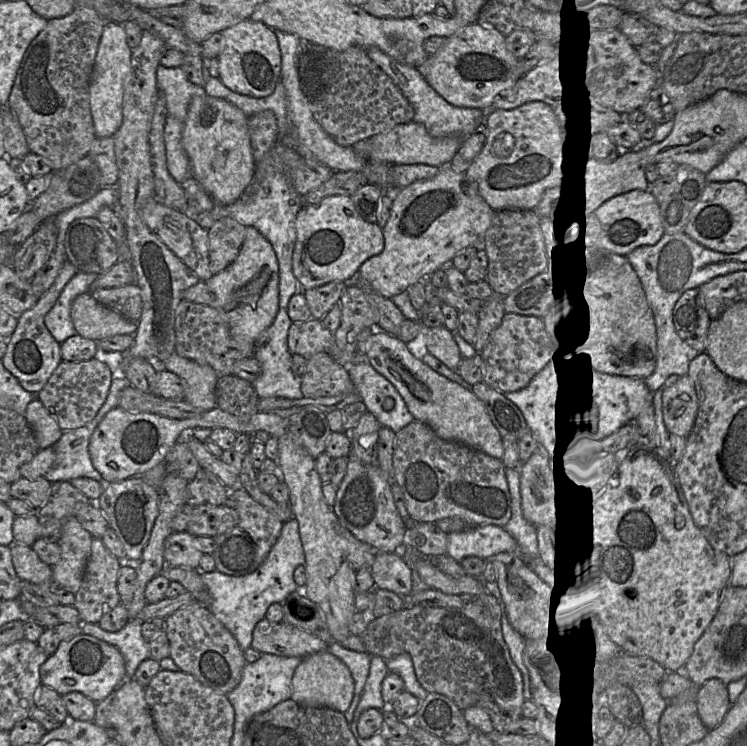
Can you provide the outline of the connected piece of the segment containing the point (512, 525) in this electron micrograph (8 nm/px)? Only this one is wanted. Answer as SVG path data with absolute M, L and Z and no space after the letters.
M506 468L506 475L512 499L512 517L505 527L497 525L479 525L467 528L461 532L448 534L447 554L461 562L469 556L476 556L485 561L500 553L519 553L525 559L539 556L537 527L526 520L522 509L520 468Z

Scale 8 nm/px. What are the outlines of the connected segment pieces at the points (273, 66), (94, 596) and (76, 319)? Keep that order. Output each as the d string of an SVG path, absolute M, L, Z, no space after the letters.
M246 19L220 33L217 61L222 84L233 92L255 98L271 95L281 75L281 54L274 30L262 22Z
M93 537L91 553L73 605L82 623L98 624L104 614L120 604L117 589L120 567L121 560L105 547L100 538Z
M88 292L72 302L71 318L78 335L96 342L115 335L134 335L137 330L135 321L98 303Z

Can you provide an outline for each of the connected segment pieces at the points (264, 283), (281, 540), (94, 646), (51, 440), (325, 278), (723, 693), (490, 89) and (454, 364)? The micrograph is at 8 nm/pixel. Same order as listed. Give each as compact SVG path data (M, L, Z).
M246 227L237 258L205 283L214 294L210 306L219 311L234 338L255 342L273 323L279 308L279 266L271 243L256 228Z
M292 517L283 524L276 543L255 571L243 576L230 576L217 570L201 573L211 597L208 609L232 633L244 652L251 647L253 629L265 618L269 606L273 603L282 604L289 594L302 589L294 580L294 571L300 565L305 565L305 555L298 521Z
M81 634L62 641L57 651L40 667L41 684L56 691L60 696L77 691L93 702L104 700L125 678L125 661L120 651L91 635Z
M38 399L28 404L24 417L31 427L40 449L53 446L61 438L63 430Z
M327 196L316 204L304 205L296 215L295 229L292 271L300 290L332 281L352 281L363 262L384 249L382 229L377 223L366 222L358 215L350 196Z
M710 679L700 687L695 702L708 730L719 727L731 708L727 686L718 679Z
M471 23L446 38L443 45L416 69L449 104L486 111L493 101L510 90L518 80L517 59L508 49L505 36L496 30Z
M445 326L427 328L426 345L429 354L440 360L451 370L458 370L463 357L454 340L453 332Z

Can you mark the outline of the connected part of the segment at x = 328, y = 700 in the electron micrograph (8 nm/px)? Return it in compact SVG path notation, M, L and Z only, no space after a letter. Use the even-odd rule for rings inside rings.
M328 651L318 652L303 658L292 678L291 699L302 706L328 707L346 712L354 696L355 683L349 668Z

